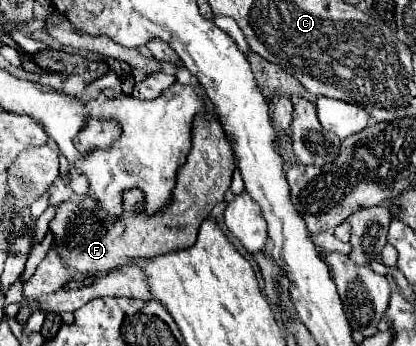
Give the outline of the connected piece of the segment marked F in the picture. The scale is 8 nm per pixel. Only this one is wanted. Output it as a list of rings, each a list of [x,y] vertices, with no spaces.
[[[214,111],[196,115],[192,125],[192,149],[188,161],[178,171],[178,181],[174,187],[172,203],[158,215],[140,217],[134,205],[142,201],[140,191],[128,191],[124,195],[124,215],[120,221],[110,221],[100,207],[86,199],[70,199],[58,205],[56,217],[50,223],[50,231],[56,241],[54,247],[70,267],[78,271],[110,271],[134,259],[148,259],[176,249],[186,249],[196,241],[202,221],[210,215],[216,203],[224,201],[226,191],[230,189],[232,175],[236,169],[236,155],[232,139],[226,135],[220,117]]]

